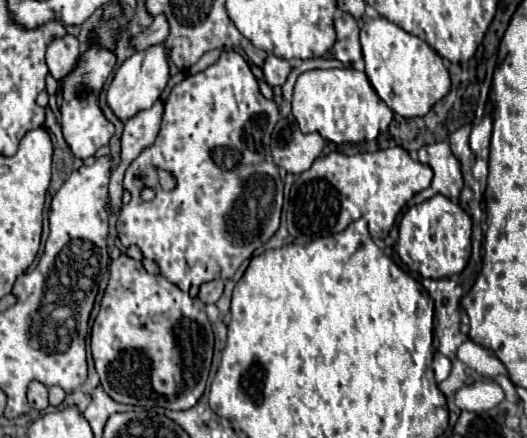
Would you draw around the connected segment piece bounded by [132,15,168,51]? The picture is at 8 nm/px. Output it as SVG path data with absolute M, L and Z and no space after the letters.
M156 15L154 23L144 33L140 33L132 39L132 45L140 51L140 49L146 49L150 45L162 43L166 37L168 37L168 19L164 15Z

